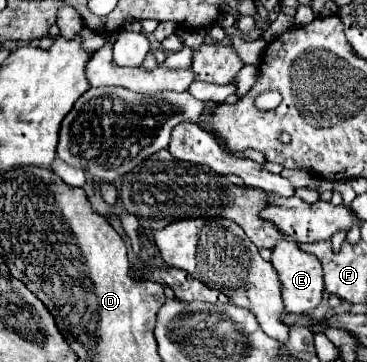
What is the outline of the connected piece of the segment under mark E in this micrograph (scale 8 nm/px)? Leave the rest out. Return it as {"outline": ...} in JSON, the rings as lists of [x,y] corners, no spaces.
{"outline":[[[291,240],[277,242],[277,246],[273,246],[271,252],[273,252],[271,254],[271,264],[279,274],[281,296],[283,296],[285,310],[295,312],[295,314],[311,314],[323,298],[323,270],[321,270],[321,264],[317,262],[317,258],[313,254],[307,254],[307,252],[299,250],[299,246]]]}

